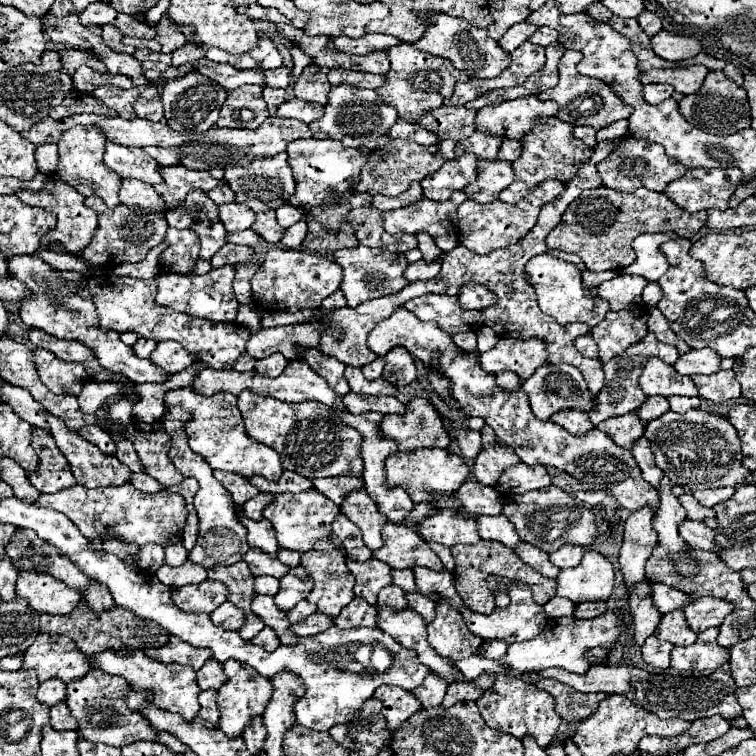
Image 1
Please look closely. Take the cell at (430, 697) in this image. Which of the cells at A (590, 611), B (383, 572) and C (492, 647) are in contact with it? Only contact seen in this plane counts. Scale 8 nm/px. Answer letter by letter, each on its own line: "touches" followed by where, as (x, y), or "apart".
A: apart
B: apart
C: apart

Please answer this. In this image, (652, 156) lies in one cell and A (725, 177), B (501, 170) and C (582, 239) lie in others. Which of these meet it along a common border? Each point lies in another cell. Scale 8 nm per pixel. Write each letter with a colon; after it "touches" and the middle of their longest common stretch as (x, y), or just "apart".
A: touches (674, 180)
B: apart
C: touches (631, 191)

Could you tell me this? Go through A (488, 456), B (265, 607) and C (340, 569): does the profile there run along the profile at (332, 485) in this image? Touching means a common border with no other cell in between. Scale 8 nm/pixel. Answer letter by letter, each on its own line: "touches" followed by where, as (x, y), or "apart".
A: apart
B: apart
C: apart

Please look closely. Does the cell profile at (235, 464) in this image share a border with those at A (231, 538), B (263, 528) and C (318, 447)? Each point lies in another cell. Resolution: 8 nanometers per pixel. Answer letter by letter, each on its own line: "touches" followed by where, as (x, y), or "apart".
A: touches (187, 435)
B: apart
C: touches (254, 438)

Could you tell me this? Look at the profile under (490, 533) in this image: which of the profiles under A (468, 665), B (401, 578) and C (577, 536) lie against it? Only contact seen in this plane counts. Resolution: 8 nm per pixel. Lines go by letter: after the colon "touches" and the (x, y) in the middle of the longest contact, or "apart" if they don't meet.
A: apart
B: apart
C: touches (513, 526)

